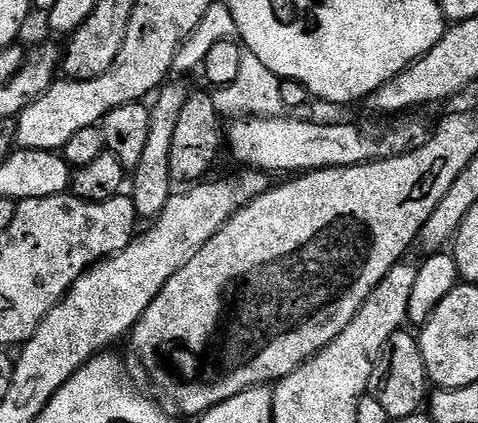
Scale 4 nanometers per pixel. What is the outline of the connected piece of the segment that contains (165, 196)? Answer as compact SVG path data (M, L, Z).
M165 84L151 102L150 135L146 135L146 148L142 150L142 159L138 159L136 168L130 177L130 196L136 208L137 218L140 219L159 217L174 192L174 182L170 175L170 146L174 143L174 130L178 127L182 107L186 107L190 89L189 86L172 84Z

